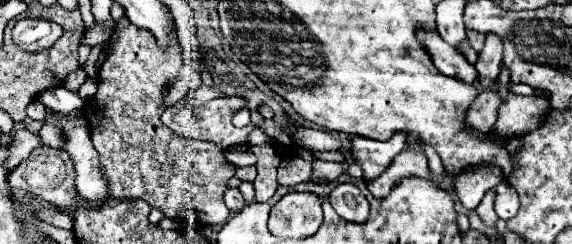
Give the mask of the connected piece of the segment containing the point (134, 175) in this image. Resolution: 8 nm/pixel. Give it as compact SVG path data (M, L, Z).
M123 16L115 26L111 52L99 70L99 78L97 78L99 90L93 98L85 102L83 112L91 124L91 140L95 150L99 150L99 156L101 156L99 168L109 182L113 198L145 200L151 204L151 208L161 210L167 218L187 218L191 214L193 220L215 226L215 224L227 222L229 218L229 210L223 202L223 194L227 190L227 180L235 176L235 168L221 164L223 150L219 146L211 142L199 142L199 148L197 148L193 140L173 134L171 128L167 128L159 118L161 112L165 110L163 90L179 76L181 66L183 66L183 52L176 36L173 37L169 48L162 50L151 32L133 26Z

